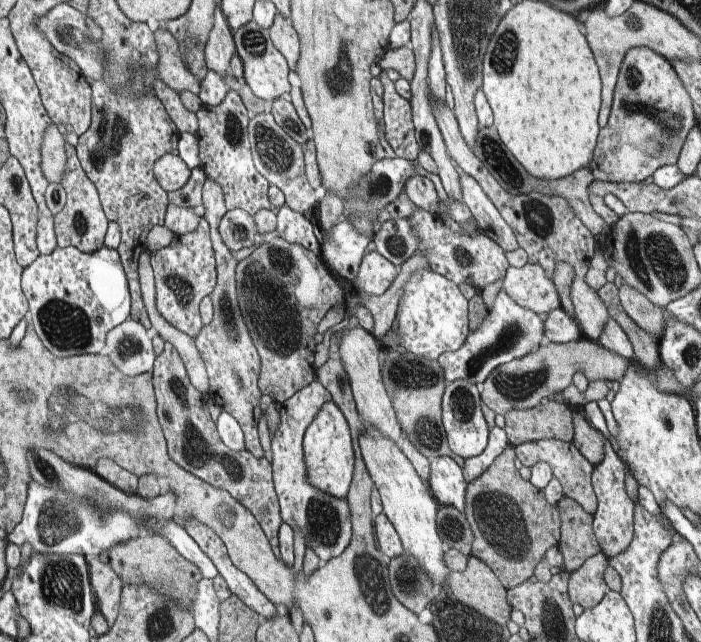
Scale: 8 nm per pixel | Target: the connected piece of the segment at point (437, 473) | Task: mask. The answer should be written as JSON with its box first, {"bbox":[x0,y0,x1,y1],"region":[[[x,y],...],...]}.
{"bbox":[430,455,468,514],"region":[[[442,455],[431,458],[430,486],[442,506],[453,506],[462,514],[466,512],[466,489],[468,482],[454,458]]]}

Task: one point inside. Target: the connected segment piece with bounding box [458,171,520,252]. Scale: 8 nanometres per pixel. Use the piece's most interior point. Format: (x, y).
(492, 224)

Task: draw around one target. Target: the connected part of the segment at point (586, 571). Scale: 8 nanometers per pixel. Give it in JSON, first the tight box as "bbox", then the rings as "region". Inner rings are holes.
{"bbox":[570,551,610,608],"region":[[[602,551],[591,556],[572,574],[570,598],[583,608],[594,608],[602,602],[610,588],[604,580],[609,559]]]}

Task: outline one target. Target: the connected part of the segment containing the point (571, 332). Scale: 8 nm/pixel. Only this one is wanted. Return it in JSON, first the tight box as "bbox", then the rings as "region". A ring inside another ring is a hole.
{"bbox":[545,307,582,343],"region":[[[559,307],[545,316],[545,342],[568,343],[578,341],[582,337],[582,330],[568,313]]]}

